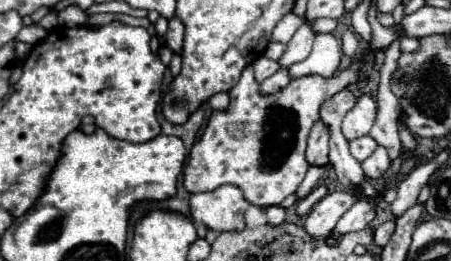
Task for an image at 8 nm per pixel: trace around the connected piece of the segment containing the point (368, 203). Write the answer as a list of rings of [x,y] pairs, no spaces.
[[[359,199],[337,223],[337,227],[333,229],[333,237],[329,239],[329,245],[337,243],[337,237],[343,233],[351,233],[351,231],[361,231],[365,229],[371,219],[375,217],[375,209],[377,209],[377,199]]]

